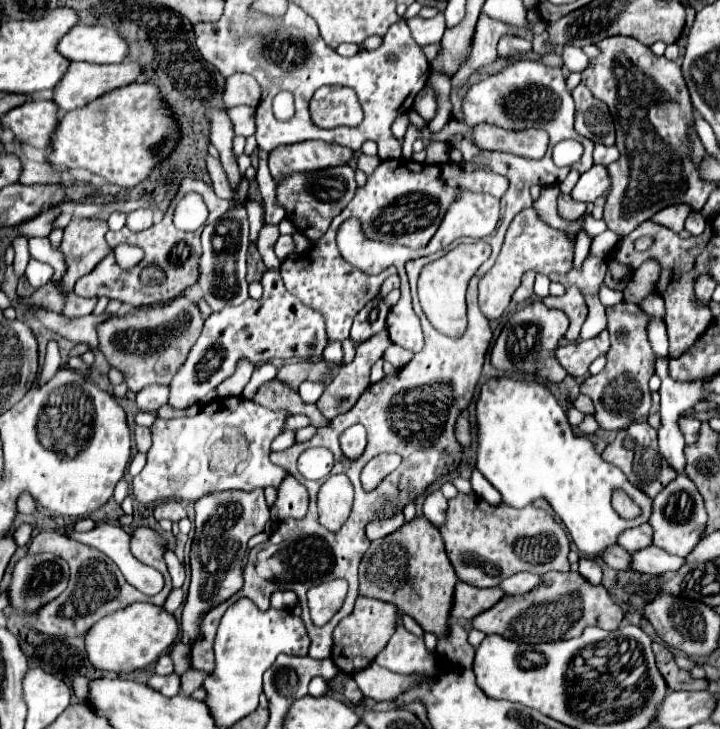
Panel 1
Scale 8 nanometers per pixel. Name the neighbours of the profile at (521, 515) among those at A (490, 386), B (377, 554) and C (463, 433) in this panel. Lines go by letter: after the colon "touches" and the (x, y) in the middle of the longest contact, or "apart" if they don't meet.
A: touches (515, 507)
B: touches (448, 556)
C: apart

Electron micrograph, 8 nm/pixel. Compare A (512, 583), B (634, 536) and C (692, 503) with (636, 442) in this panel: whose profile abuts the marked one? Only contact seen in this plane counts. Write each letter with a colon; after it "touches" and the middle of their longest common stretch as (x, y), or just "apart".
A: apart
B: apart
C: touches (664, 486)

